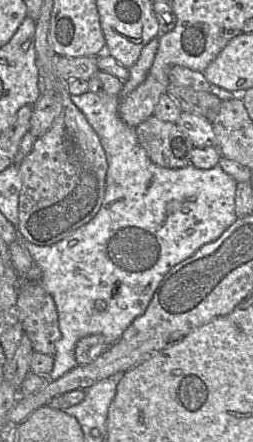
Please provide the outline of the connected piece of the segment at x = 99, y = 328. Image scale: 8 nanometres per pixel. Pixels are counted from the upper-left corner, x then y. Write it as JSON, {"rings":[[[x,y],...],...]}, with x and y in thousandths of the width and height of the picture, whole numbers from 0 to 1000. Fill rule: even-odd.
{"rings":[[[628,84],[605,86],[557,113],[542,140],[510,154],[510,176],[470,215],[348,206],[281,215],[285,231],[336,260],[391,308],[427,369],[419,430],[391,480],[344,507],[253,541],[194,557],[154,557],[71,532],[71,548],[119,572],[162,611],[162,643],[206,670],[225,706],[237,765],[221,778],[213,828],[190,851],[225,860],[308,828],[296,810],[304,774],[356,758],[407,760],[443,783],[549,715],[565,713],[652,622],[700,597],[767,577],[798,557],[858,543],[933,498],[933,407],[854,373],[787,382],[747,371],[723,380],[664,382],[605,369],[549,326],[538,287],[494,281],[466,258],[482,222],[542,199],[577,176],[613,131]],[[411,679],[423,697],[383,704],[375,683]]]}

